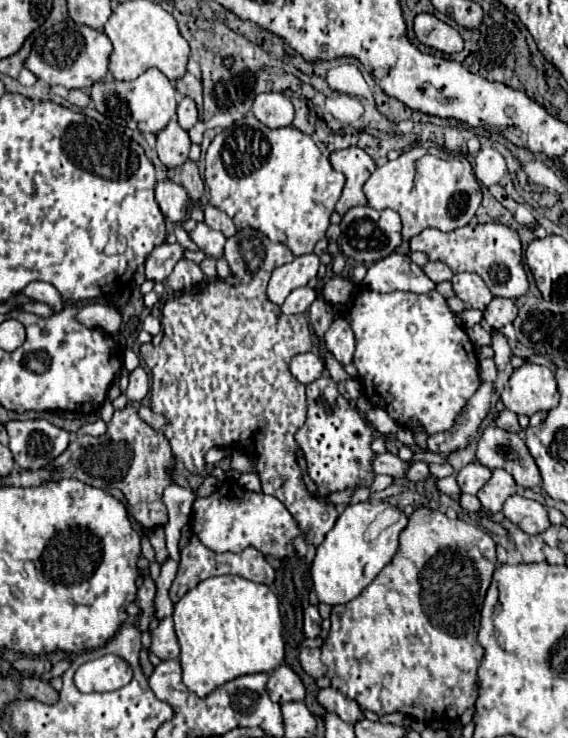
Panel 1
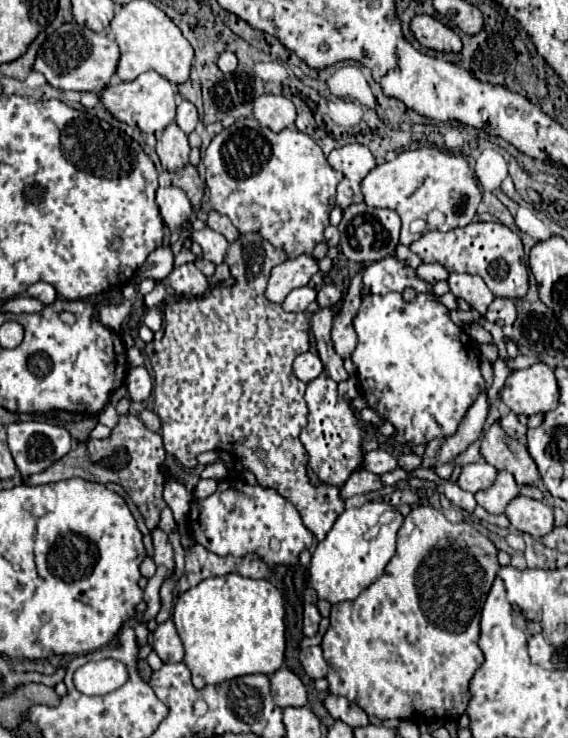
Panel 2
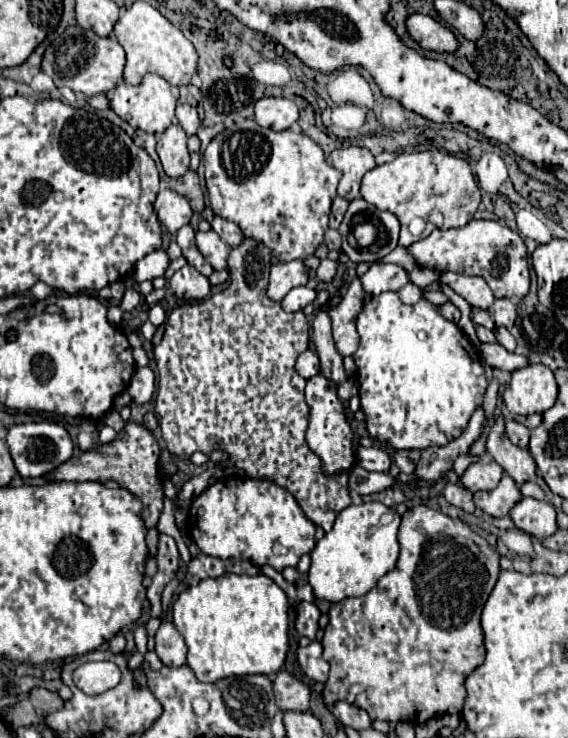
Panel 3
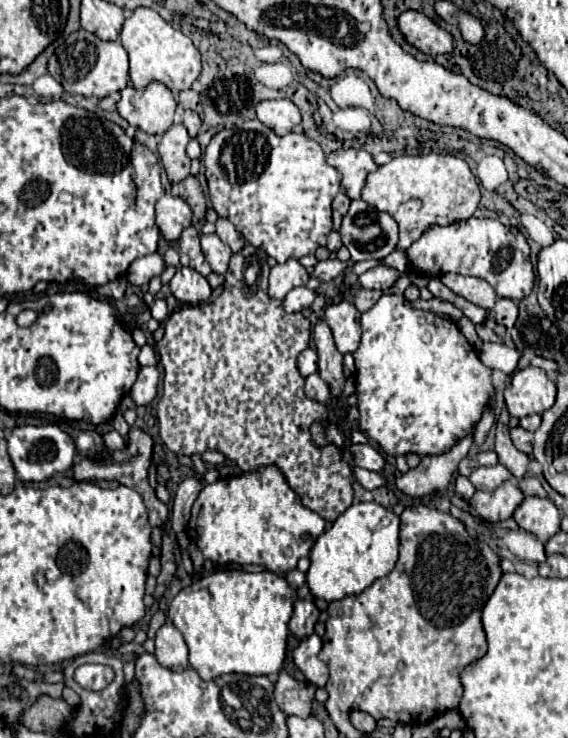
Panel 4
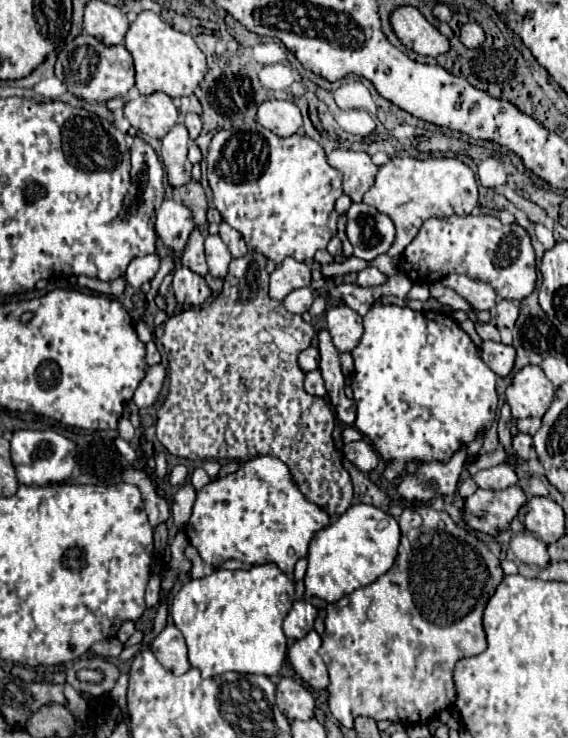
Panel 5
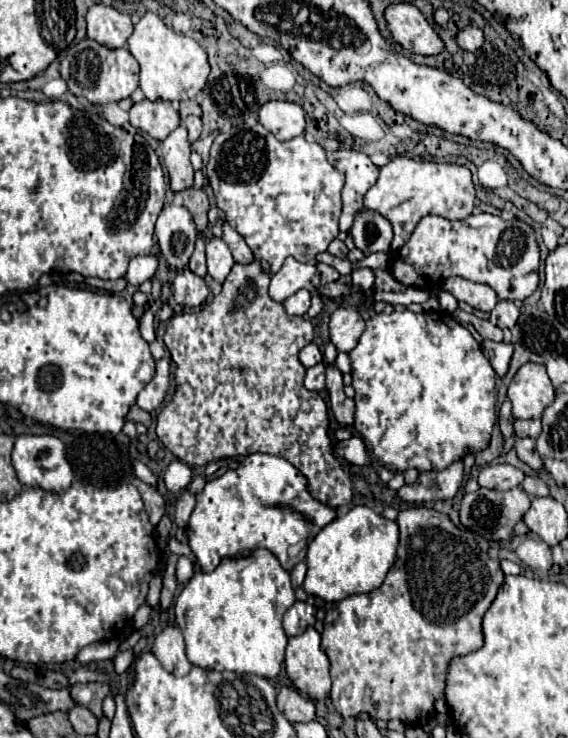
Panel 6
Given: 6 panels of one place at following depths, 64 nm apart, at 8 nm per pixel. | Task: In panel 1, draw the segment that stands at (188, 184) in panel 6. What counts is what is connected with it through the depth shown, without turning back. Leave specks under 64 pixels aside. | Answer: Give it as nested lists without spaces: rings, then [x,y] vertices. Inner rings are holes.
[[[170,120],[170,124],[158,132],[158,142],[156,142],[156,152],[160,162],[166,168],[176,168],[188,160],[190,152],[190,138],[188,132],[180,128],[176,120]]]

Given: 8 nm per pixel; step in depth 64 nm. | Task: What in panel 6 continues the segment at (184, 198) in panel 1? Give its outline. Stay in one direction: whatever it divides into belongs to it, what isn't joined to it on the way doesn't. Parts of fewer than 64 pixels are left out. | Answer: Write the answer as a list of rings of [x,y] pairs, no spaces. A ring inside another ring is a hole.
[[[166,204],[156,220],[156,236],[160,254],[164,256],[170,272],[180,272],[188,268],[188,260],[194,252],[194,242],[198,236],[192,214],[184,206]]]

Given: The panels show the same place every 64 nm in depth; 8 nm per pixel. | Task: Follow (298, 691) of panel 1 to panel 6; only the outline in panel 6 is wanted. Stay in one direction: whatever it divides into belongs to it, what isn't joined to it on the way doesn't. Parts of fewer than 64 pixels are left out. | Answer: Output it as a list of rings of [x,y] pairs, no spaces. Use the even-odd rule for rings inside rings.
[[[284,686],[278,692],[278,708],[288,722],[312,722],[314,720],[314,702],[302,696],[296,688]]]

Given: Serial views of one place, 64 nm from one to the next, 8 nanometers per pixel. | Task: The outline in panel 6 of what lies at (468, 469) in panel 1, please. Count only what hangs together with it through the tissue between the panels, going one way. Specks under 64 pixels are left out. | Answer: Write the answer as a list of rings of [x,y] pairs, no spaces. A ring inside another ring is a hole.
[[[488,464],[478,474],[478,484],[492,490],[510,490],[522,484],[524,472],[510,464]]]

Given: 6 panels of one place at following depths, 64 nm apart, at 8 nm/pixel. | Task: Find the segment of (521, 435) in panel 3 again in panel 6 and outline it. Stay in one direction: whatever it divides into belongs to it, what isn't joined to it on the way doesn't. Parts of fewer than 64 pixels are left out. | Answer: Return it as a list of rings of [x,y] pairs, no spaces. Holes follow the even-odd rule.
[[[522,438],[516,442],[516,452],[518,452],[518,458],[522,462],[526,462],[532,470],[542,470],[544,464],[542,464],[542,458],[538,456],[536,452],[536,442],[532,438]]]

